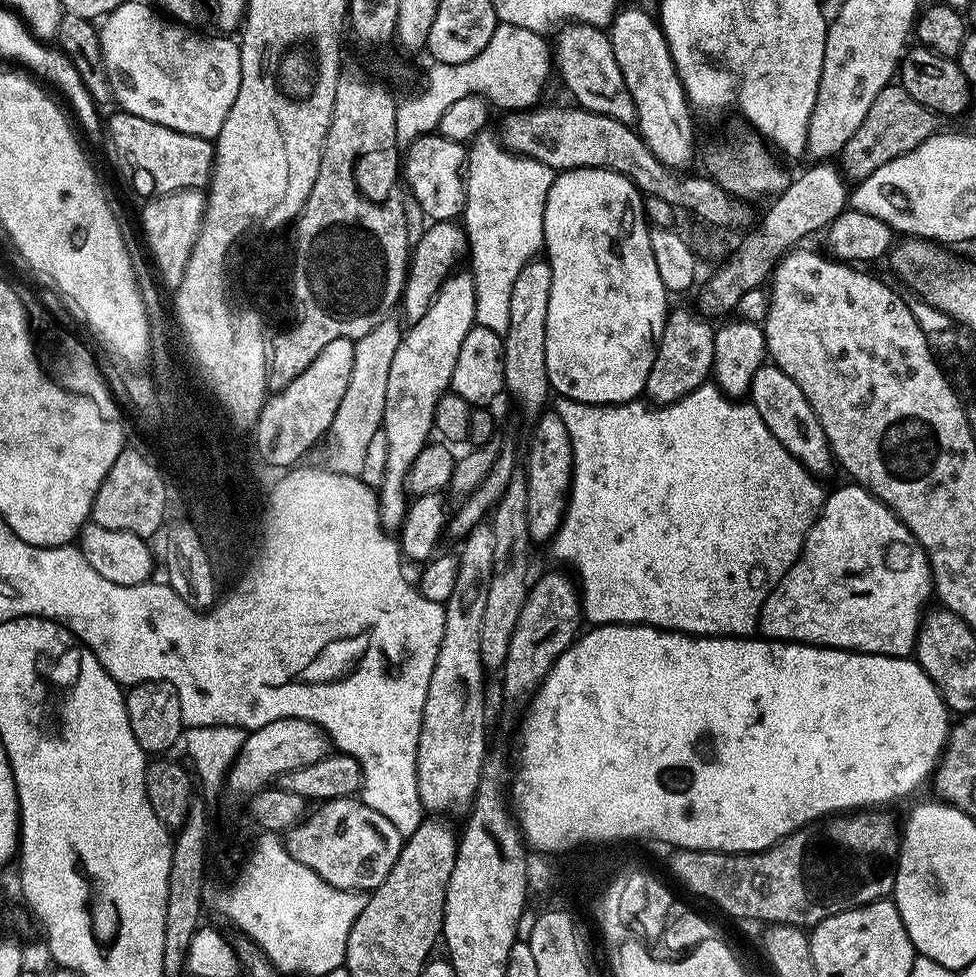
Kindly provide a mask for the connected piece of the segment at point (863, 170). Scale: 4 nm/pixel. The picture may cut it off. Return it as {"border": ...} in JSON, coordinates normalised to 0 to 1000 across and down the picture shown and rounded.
{"border":[[[921,84],[910,85],[864,154],[863,175],[866,181],[873,186],[887,186],[898,174],[908,170],[908,166],[945,149],[949,141],[958,139],[964,134],[963,126],[964,120],[945,108],[945,104],[936,104]]]}

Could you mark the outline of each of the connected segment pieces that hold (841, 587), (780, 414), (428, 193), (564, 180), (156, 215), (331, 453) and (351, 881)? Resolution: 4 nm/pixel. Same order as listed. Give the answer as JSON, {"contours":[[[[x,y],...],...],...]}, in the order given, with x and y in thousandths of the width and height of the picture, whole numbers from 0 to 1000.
{"contours":[[[[868,494],[845,507],[844,519],[824,551],[820,570],[781,620],[778,646],[786,654],[806,655],[813,659],[933,672],[939,662],[939,651],[943,648],[947,617],[957,610],[951,568],[941,551],[915,526],[913,520],[883,496]]],[[[790,371],[782,373],[777,379],[775,390],[770,392],[768,411],[777,420],[781,432],[785,432],[789,444],[793,444],[799,455],[829,483],[841,485],[840,483],[855,479],[855,468],[852,459],[848,455],[846,440],[838,424],[834,424],[834,416],[830,416],[826,403],[818,399],[818,391],[814,391],[805,379]]],[[[440,137],[422,144],[417,150],[414,176],[418,179],[421,200],[430,209],[440,226],[466,226],[476,210],[477,151],[450,137]]],[[[584,172],[566,185],[557,216],[557,254],[566,273],[559,377],[571,406],[597,414],[641,414],[660,401],[686,318],[686,301],[678,291],[668,255],[661,206],[650,185],[620,172]]],[[[183,192],[181,197],[161,201],[149,208],[152,210],[149,211],[148,218],[143,221],[144,227],[148,228],[148,242],[152,245],[152,254],[156,257],[157,264],[160,265],[160,274],[164,277],[165,285],[173,291],[173,296],[181,295],[191,280],[191,270],[195,268],[199,248],[205,238],[205,230],[209,228],[210,208],[210,198],[203,192]]],[[[409,322],[398,323],[369,348],[363,350],[363,374],[359,383],[355,403],[350,403],[349,415],[342,426],[338,439],[341,452],[336,459],[335,478],[344,484],[368,487],[374,477],[376,458],[389,441],[393,431],[397,388],[400,387],[401,367],[408,358],[414,341],[414,332]]],[[[369,817],[333,819],[325,827],[328,828],[317,830],[309,842],[293,853],[291,869],[301,882],[309,882],[309,886],[322,890],[338,907],[356,913],[380,914],[400,895],[415,857],[404,850],[400,837],[387,833],[387,829],[379,829]]]]}

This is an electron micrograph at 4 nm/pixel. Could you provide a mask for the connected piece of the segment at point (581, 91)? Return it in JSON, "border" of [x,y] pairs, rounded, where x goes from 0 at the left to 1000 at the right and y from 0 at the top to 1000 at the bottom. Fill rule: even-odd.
{"border":[[[583,24],[573,30],[574,38],[568,41],[568,63],[572,78],[578,81],[582,94],[593,110],[629,121],[638,127],[653,126],[650,100],[641,92],[641,80],[633,72],[633,59],[629,59],[626,36],[618,28]]]}

